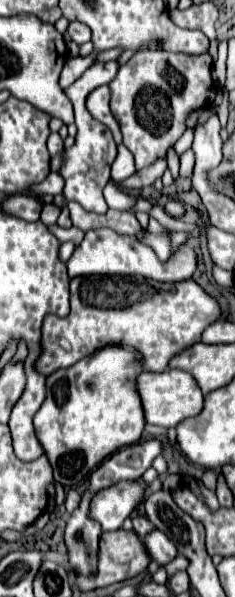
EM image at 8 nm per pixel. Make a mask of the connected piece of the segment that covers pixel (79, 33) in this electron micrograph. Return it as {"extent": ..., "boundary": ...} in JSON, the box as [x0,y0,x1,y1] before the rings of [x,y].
{"extent":[68,22,90,44],"boundary":[[[70,22],[68,26],[68,34],[76,44],[84,44],[90,38],[90,28],[82,22]]]}

